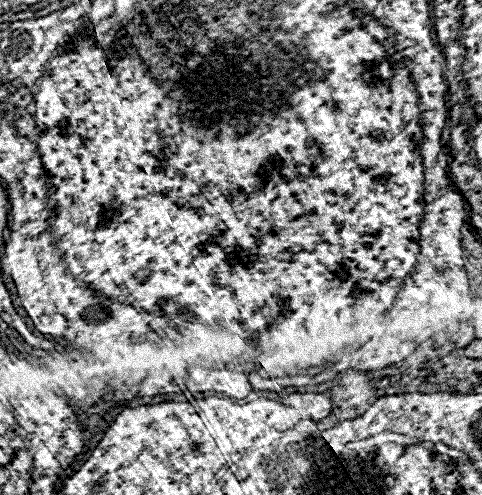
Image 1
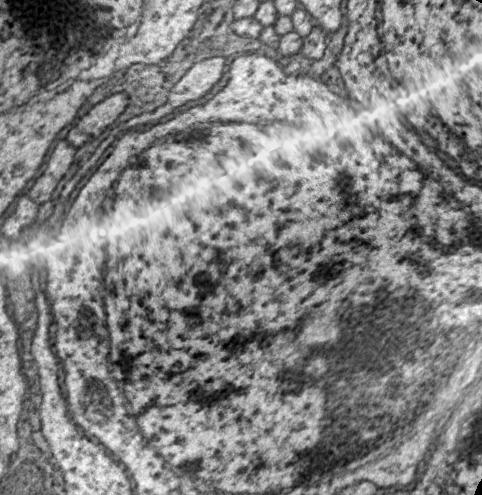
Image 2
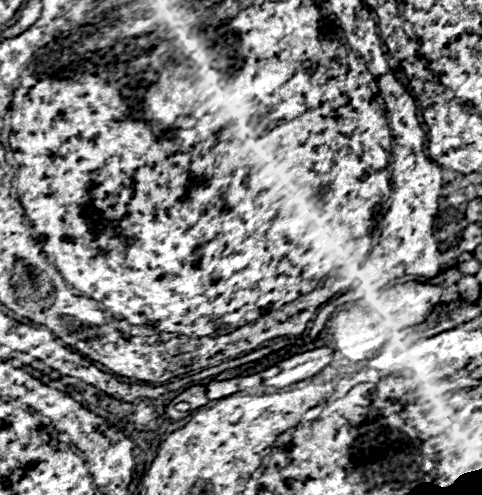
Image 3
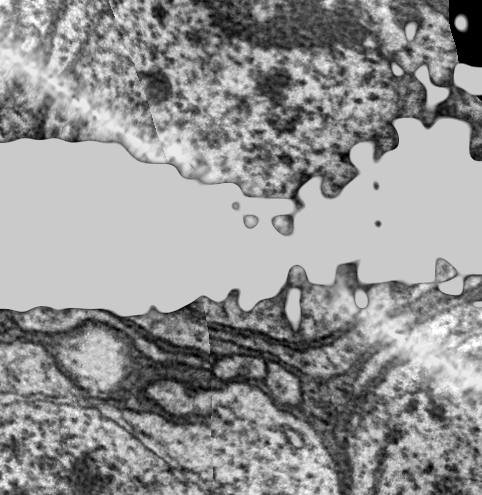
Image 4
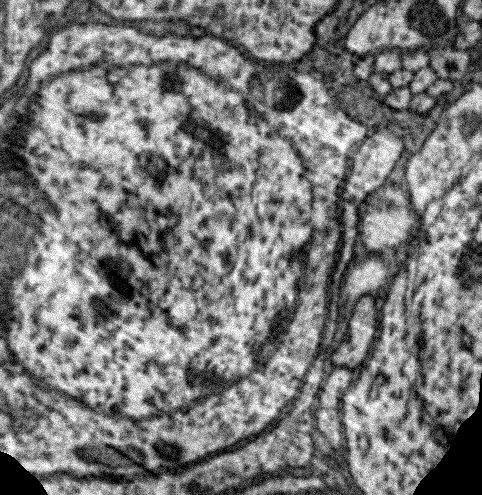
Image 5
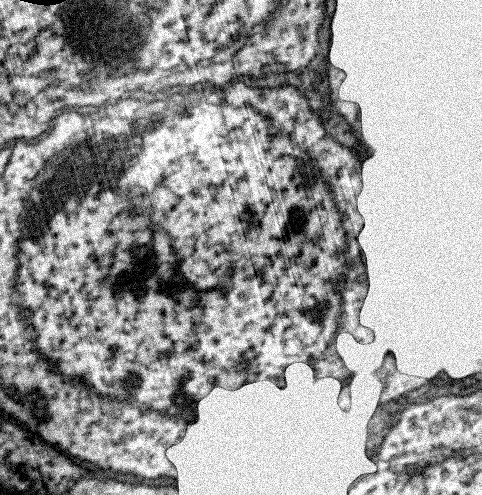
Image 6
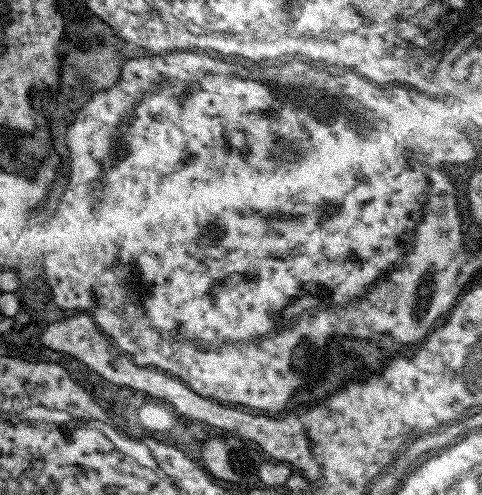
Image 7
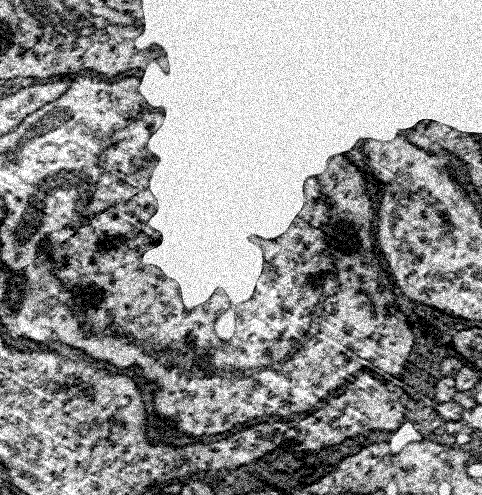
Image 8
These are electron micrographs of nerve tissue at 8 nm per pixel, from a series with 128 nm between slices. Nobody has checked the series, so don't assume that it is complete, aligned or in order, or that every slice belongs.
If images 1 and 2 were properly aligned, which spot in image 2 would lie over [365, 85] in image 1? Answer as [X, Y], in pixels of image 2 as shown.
[448, 238]

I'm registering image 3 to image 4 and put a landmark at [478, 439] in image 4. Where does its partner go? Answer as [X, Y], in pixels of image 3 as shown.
[0, 494]

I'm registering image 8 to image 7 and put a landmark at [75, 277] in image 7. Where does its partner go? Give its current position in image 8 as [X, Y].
[377, 342]

